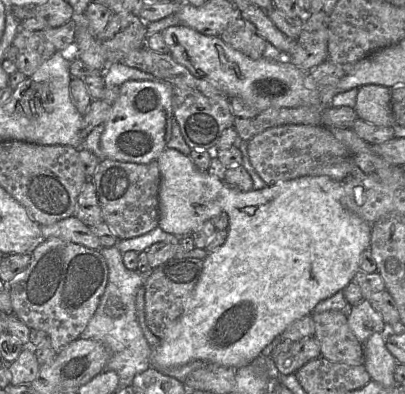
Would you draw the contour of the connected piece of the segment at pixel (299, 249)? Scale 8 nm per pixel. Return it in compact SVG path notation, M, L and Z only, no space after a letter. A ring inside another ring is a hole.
M166 148L156 160L159 166L161 181L159 189L159 223L163 231L174 235L191 235L197 231L204 222L211 220L215 215L226 212L229 216L228 236L223 245L208 254L204 260L204 267L201 276L187 300L182 314L177 318L171 327L168 327L160 342L153 347L150 356L152 368L164 369L186 365L192 361L203 360L218 365L241 368L250 364L257 357L263 354L268 345L279 336L290 324L305 316L311 315L315 306L322 300L327 299L343 291L353 281L354 275L360 271L359 262L361 254L368 250L370 245L370 224L365 222L358 215L348 211L341 203L343 196L342 181L336 181L328 176L303 176L292 180L279 181L274 185L264 187L260 190L241 192L220 180L216 176L208 174L207 171L200 171L186 156L176 149Z

